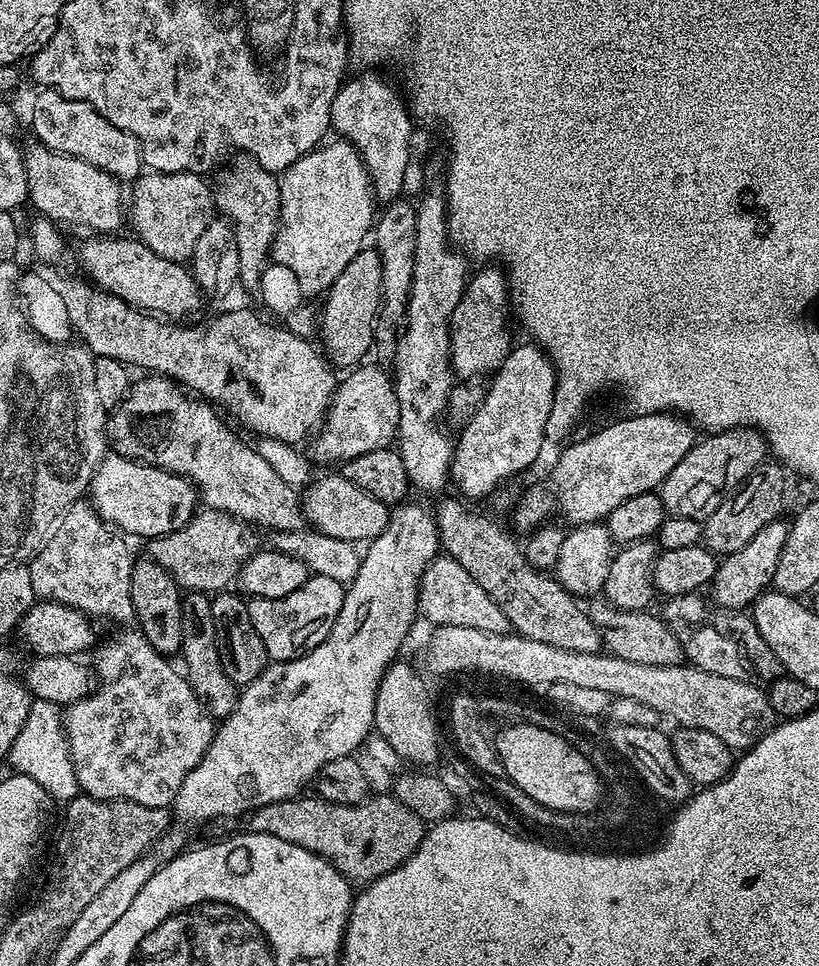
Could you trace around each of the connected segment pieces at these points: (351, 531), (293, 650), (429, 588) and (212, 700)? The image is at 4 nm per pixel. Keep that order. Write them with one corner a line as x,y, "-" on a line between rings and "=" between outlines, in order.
343,474
319,476
317,475
302,492
304,519
315,531
330,534
330,538
371,542
375,536
382,534
382,530
386,530
389,505
366,494
366,490
354,486
354,482
347,480
=
312,574
301,588
294,590
294,594
286,594
286,598
249,599
250,622
254,622
254,630
258,630
262,646
266,646
269,661
297,660
311,648
321,644
326,634
330,634
338,618
338,610
342,610
344,589
345,585
334,582
334,578
=
447,554
437,555
420,575
418,612
432,626
470,626
470,630
486,630
490,634
507,633
510,628
506,614
498,610
490,594
486,594
486,590
482,590
482,586
478,586
478,582
=
185,591
182,596
182,646
178,653
179,659
184,659
182,664
183,675
188,678
188,685
194,690
194,694
200,699
209,716
213,718
228,717
236,705
238,695
238,685
230,682
226,669
222,667
222,654
218,650
218,634
216,633
216,623
212,617
212,601
209,593

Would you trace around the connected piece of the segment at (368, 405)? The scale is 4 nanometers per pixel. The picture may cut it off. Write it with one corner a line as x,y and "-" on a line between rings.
368,363
353,367
345,375
349,376
337,383
336,391
332,394
332,403
329,404
318,431
310,440
310,456
317,465
339,465
362,454
370,454
370,450
387,448
397,439
400,430
400,411
393,377
386,372
384,376
378,365

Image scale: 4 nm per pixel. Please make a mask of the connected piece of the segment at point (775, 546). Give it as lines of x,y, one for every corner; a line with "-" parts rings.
780,518
771,520
766,526
762,526
757,534
754,534
754,538
746,546
723,557
717,565
708,592
711,601
717,607
735,612
747,609
759,595
771,587
774,572
782,554
782,546
785,545
788,537
789,525
782,521
783,519

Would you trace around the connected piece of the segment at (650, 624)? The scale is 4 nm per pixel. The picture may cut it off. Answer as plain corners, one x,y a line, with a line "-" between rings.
607,602
599,603
593,608
589,607
587,614
600,631
603,647
611,655
626,658
626,662
638,662
641,666
674,666
684,660
684,651
678,638
674,638
674,634
659,615
651,616
651,611
648,610
631,612

